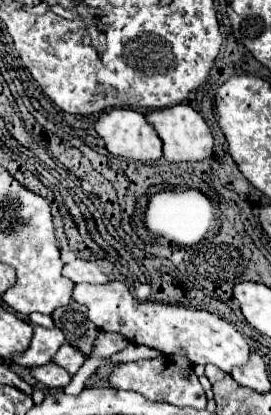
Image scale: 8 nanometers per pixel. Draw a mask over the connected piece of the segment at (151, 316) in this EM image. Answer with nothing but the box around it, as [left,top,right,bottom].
[72,281,250,373]

